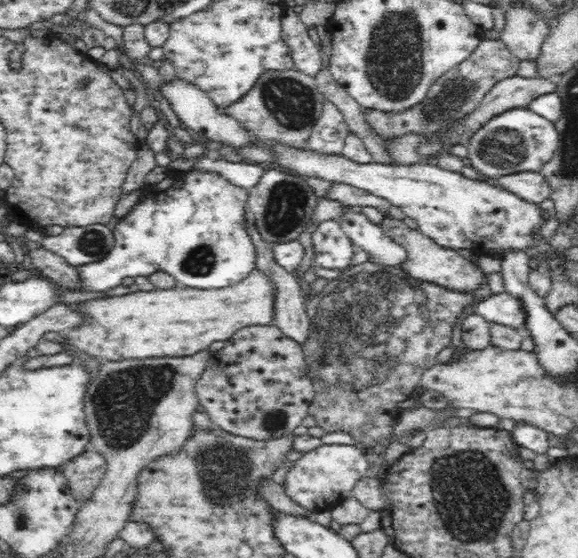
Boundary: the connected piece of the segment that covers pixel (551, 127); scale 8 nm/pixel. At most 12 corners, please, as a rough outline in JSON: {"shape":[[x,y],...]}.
{"shape":[[526,108],[487,121],[467,164],[496,178],[539,172],[558,147],[554,123]]}

